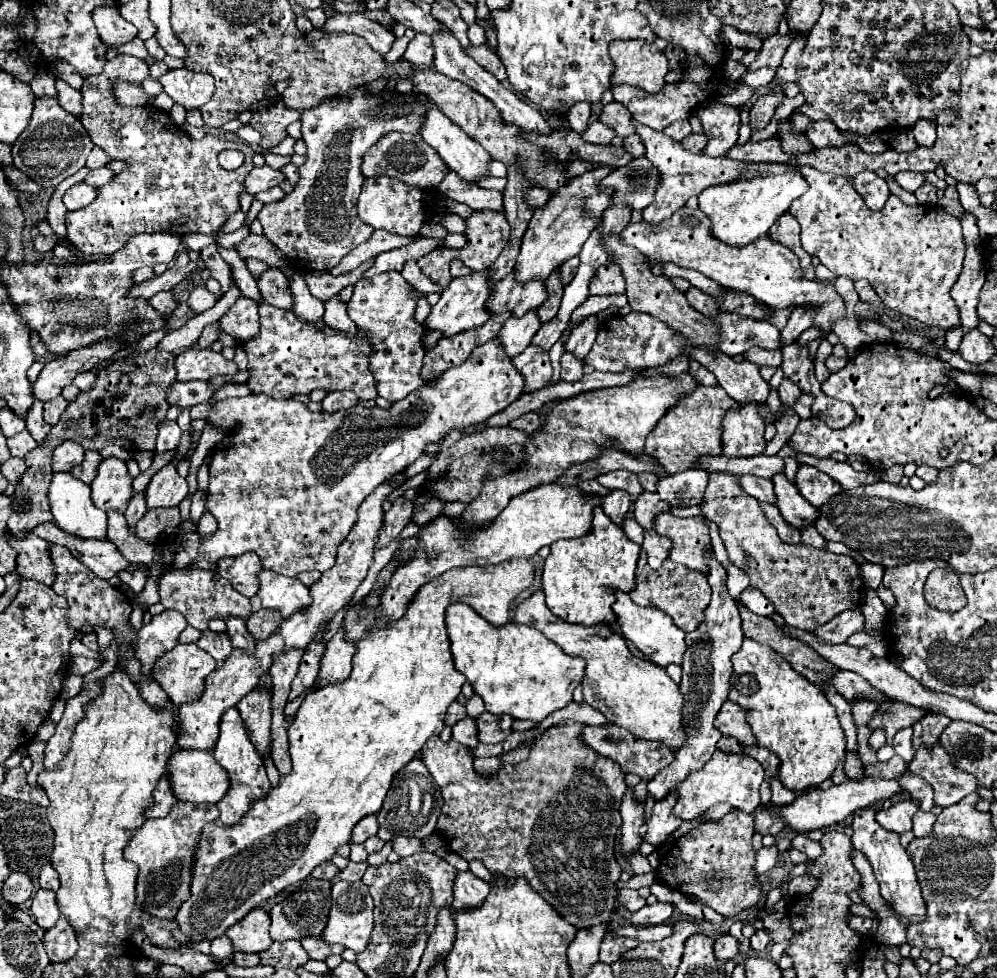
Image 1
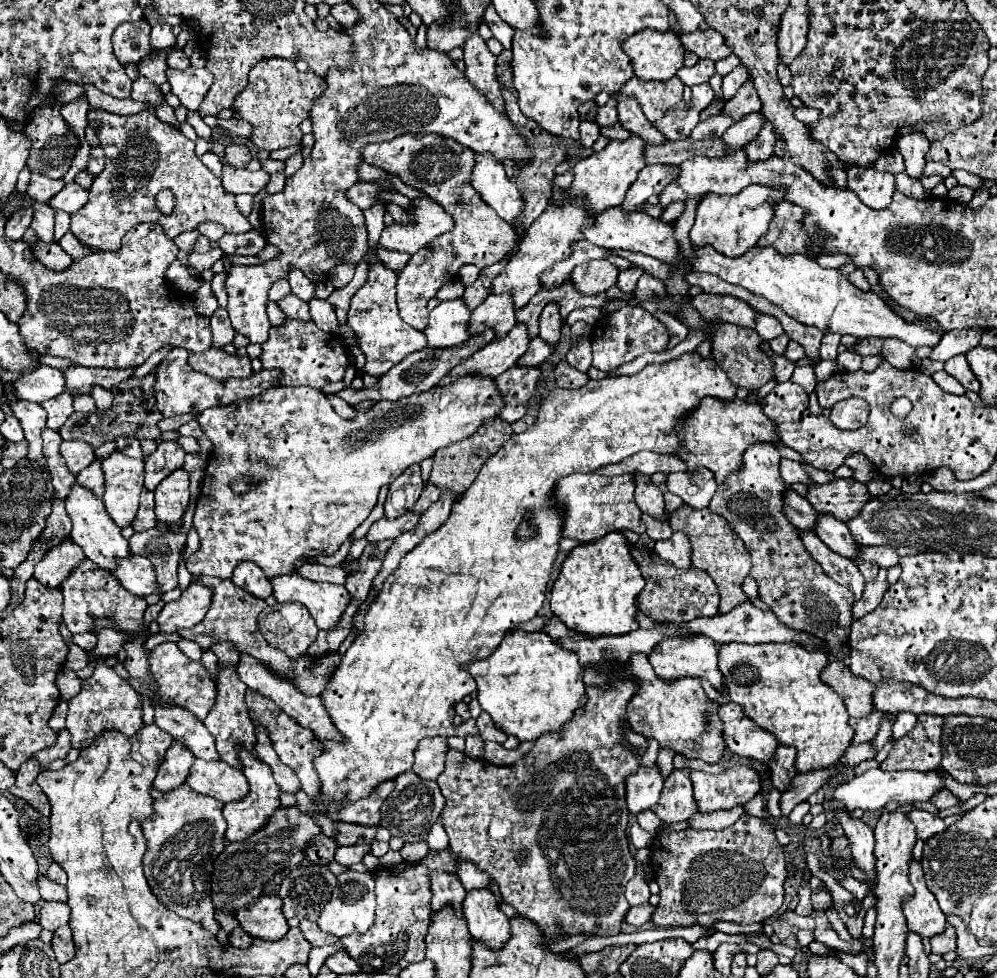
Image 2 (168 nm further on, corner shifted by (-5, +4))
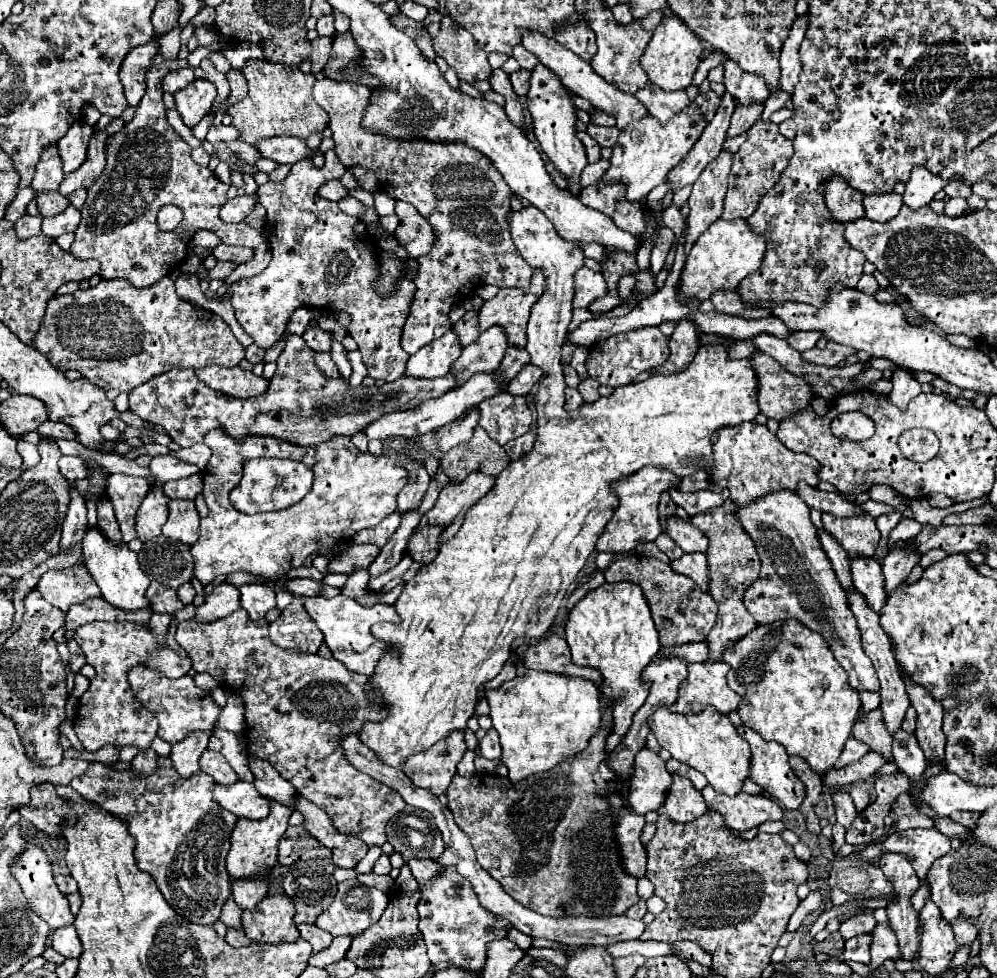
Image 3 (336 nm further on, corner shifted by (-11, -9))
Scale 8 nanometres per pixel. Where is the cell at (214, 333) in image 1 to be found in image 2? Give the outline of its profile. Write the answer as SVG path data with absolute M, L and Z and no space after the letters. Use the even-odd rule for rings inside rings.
M218 309L211 317L211 333L213 333L213 345L211 347L225 347L227 343L233 341L233 327L226 309Z

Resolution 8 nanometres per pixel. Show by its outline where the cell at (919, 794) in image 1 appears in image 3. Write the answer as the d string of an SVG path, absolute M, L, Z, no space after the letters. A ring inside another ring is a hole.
M959 812L959 814L953 814L951 818L955 822L961 822L967 828L975 828L975 820L979 820L979 816L981 816L979 812Z

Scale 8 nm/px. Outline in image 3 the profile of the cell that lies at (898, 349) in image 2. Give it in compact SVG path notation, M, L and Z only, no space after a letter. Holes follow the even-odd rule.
M897 368L893 372L893 390L889 394L891 404L895 404L897 408L905 411L907 404L921 394L921 384L913 378L913 374L909 370Z

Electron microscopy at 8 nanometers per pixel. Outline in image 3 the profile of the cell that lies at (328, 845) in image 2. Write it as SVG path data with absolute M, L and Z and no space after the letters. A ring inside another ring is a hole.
M289 826L279 842L279 864L293 866L311 858L331 858L331 850L319 844L303 826Z

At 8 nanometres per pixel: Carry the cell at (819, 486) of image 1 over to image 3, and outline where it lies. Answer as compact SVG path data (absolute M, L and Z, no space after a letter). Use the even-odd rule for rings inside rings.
M823 514L825 530L839 540L839 544L847 550L849 558L873 558L879 546L881 534L875 526L873 516L851 516L851 518L835 518L831 514Z

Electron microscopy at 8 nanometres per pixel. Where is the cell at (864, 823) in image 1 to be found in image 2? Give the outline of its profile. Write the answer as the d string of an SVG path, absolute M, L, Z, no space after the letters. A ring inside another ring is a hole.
M915 859L909 861L909 881L915 893L903 903L907 925L911 931L919 933L923 939L931 939L933 935L945 929L945 915L939 909L935 895L927 889L921 863Z

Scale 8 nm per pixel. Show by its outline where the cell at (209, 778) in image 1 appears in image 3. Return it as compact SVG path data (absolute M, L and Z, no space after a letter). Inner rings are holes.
M235 782L231 786L215 784L213 786L215 800L229 812L233 812L237 818L251 818L251 820L263 820L269 816L269 800L253 788L251 782Z

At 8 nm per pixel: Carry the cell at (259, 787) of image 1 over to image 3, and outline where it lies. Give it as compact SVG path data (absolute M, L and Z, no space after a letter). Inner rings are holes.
M271 802L271 814L265 820L253 822L239 818L235 830L231 832L231 850L227 854L227 872L231 880L239 878L255 878L255 876L267 876L271 868L277 864L277 844L283 832L287 830L287 820L291 816L291 810L283 804Z

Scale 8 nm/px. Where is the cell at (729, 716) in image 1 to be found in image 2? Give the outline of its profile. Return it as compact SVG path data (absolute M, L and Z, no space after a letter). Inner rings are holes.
M729 701L719 707L717 715L723 721L723 739L729 751L769 763L779 743L769 731L757 727L757 723L745 715L741 705Z

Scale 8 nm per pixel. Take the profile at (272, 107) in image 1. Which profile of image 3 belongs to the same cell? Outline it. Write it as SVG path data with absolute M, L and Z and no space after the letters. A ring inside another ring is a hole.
M247 60L241 68L247 80L247 96L229 108L233 126L241 132L241 138L247 144L255 144L267 136L297 136L307 138L313 132L323 132L329 124L327 112L315 104L311 88L315 82L313 74L303 74L297 66L275 64L269 60Z

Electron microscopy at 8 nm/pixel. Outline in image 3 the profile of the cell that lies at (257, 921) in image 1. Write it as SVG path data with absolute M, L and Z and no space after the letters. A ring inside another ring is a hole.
M285 892L267 894L255 910L243 912L245 934L255 942L295 942L299 930L293 922L295 902Z

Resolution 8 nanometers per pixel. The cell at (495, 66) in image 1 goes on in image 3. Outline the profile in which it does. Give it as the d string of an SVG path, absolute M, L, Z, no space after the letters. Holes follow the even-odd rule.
M523 68L511 74L511 84L513 84L513 90L517 96L525 96L529 92L529 76L531 76L531 72L523 70Z

